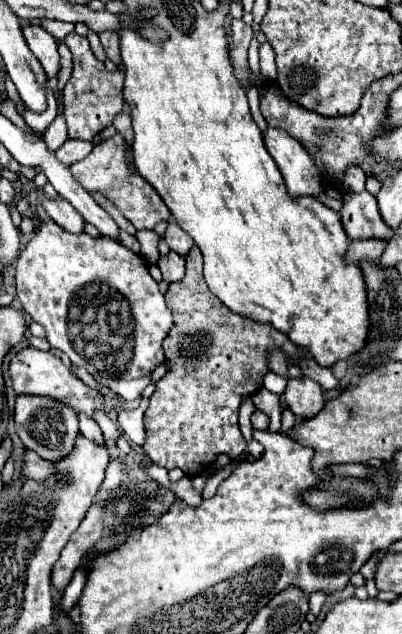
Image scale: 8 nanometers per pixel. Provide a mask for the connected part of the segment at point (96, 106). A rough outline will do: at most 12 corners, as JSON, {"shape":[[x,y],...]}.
{"shape":[[86,36],[64,88],[68,136],[94,140],[122,110],[124,72],[108,72]]}

